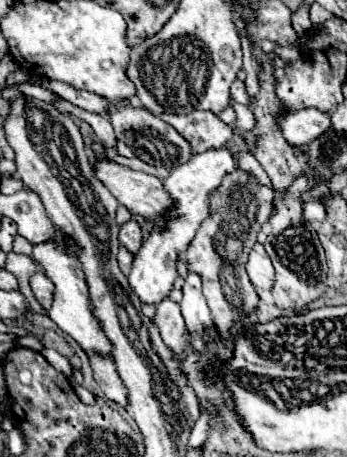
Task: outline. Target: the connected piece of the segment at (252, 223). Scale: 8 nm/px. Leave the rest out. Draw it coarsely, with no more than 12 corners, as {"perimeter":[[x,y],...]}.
{"perimeter":[[226,175],[188,249],[222,339],[258,309],[246,261],[272,189]]}

